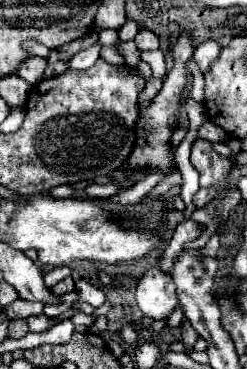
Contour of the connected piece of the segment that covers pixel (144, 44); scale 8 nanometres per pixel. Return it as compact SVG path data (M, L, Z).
M141 28L137 32L137 36L133 38L133 42L137 44L139 50L157 50L159 48L159 38L147 28Z

